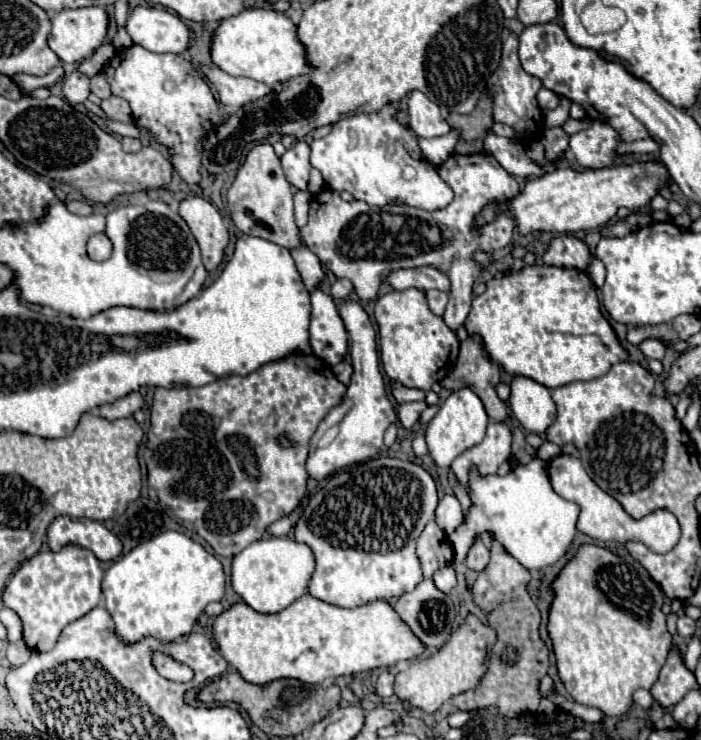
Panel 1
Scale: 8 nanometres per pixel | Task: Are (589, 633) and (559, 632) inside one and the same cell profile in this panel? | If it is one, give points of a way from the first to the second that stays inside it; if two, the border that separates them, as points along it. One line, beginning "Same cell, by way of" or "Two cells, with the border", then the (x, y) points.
Same cell, by way of (573, 625)

